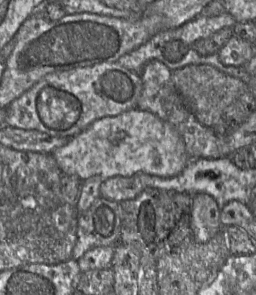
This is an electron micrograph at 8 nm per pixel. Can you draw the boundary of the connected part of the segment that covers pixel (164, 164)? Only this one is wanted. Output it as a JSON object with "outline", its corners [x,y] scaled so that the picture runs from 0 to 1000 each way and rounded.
{"outline":[[[535,366],[375,407],[199,525],[246,593],[293,597],[320,617],[531,590],[680,600],[746,542],[711,464],[672,424],[590,380]]]}

